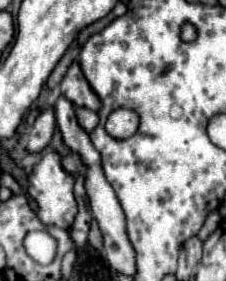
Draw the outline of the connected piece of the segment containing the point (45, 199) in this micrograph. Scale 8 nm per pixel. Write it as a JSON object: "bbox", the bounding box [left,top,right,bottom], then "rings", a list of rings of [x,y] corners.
{"bbox":[28,148,78,230],"rings":[[[46,148],[42,154],[44,154],[42,160],[34,166],[32,174],[28,176],[28,182],[30,182],[28,194],[38,202],[38,218],[42,220],[44,226],[58,226],[58,228],[68,230],[72,226],[76,214],[78,214],[76,200],[72,194],[74,176],[62,168],[62,158],[56,150]]]}

